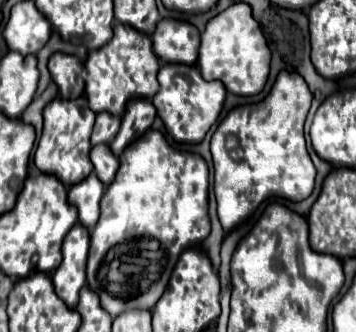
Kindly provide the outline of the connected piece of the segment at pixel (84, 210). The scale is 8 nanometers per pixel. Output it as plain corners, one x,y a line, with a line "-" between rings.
94,172
86,180
82,180
80,184
74,184
68,190
68,202
72,206
76,206
78,220
88,230
92,230
94,224
98,222
102,194
104,194
104,184
100,184
100,180
96,180

